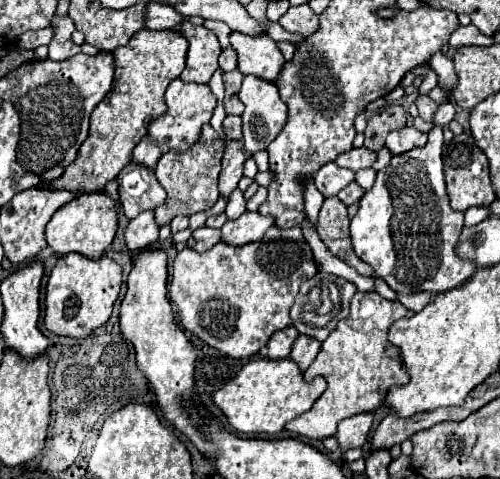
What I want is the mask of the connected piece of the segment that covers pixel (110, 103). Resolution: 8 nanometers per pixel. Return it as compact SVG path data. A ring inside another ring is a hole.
M140 29L128 41L128 45L114 51L116 77L108 97L98 103L90 115L90 133L82 143L78 157L70 169L58 179L48 183L50 187L62 187L76 193L104 191L104 185L114 179L120 169L130 163L132 149L146 137L150 121L166 113L164 93L168 85L180 77L186 63L188 41L178 31L148 31Z

